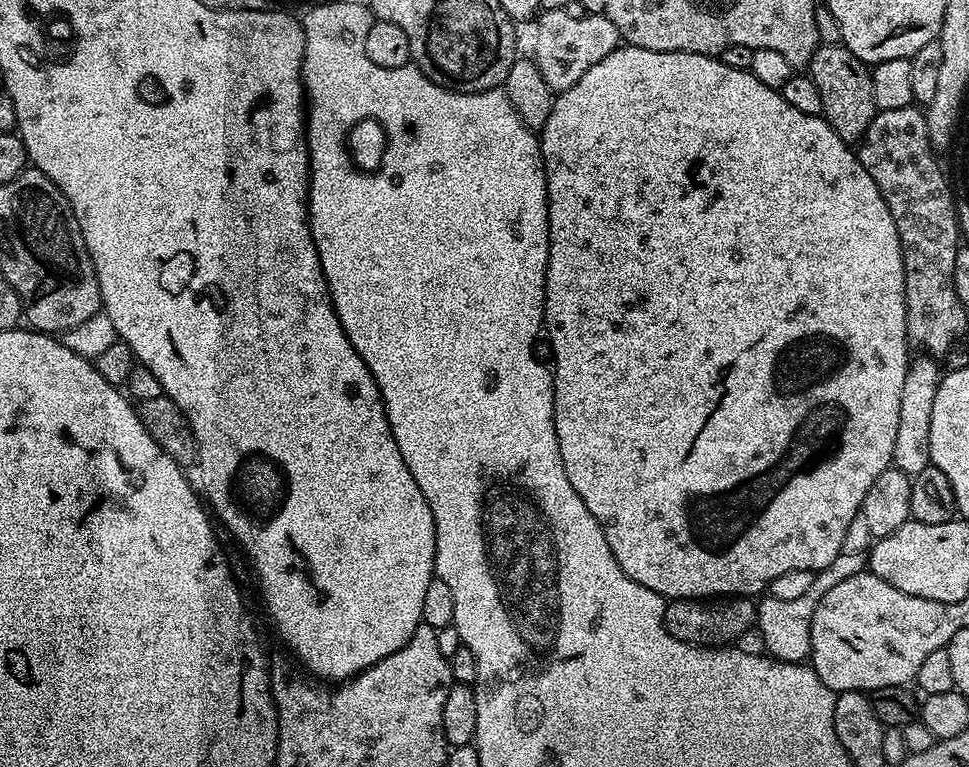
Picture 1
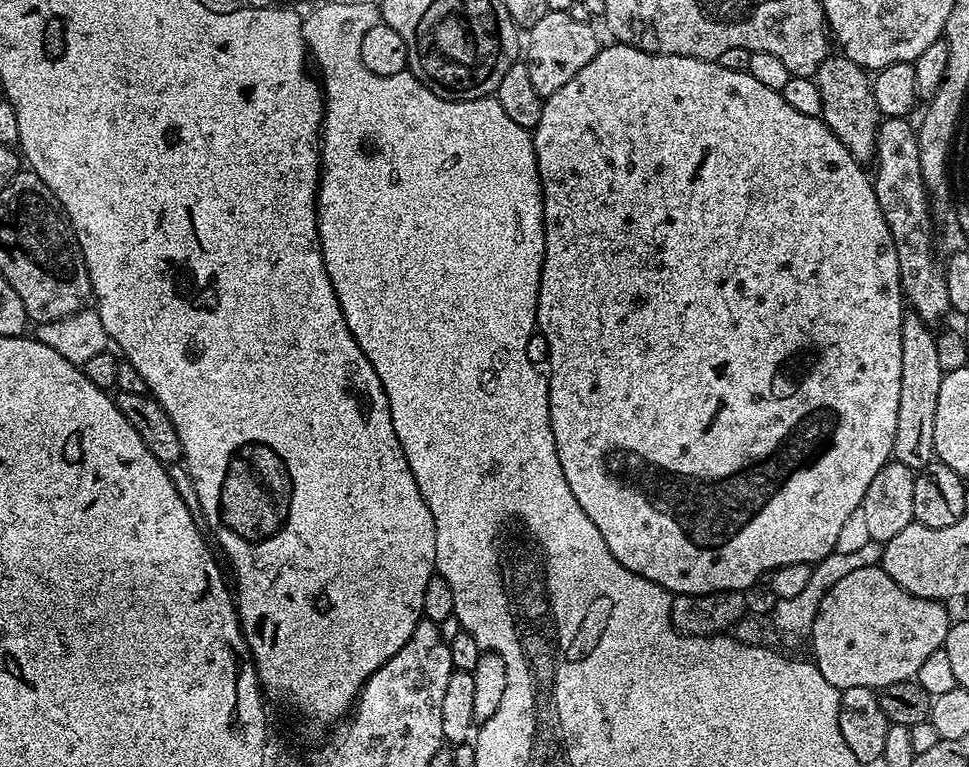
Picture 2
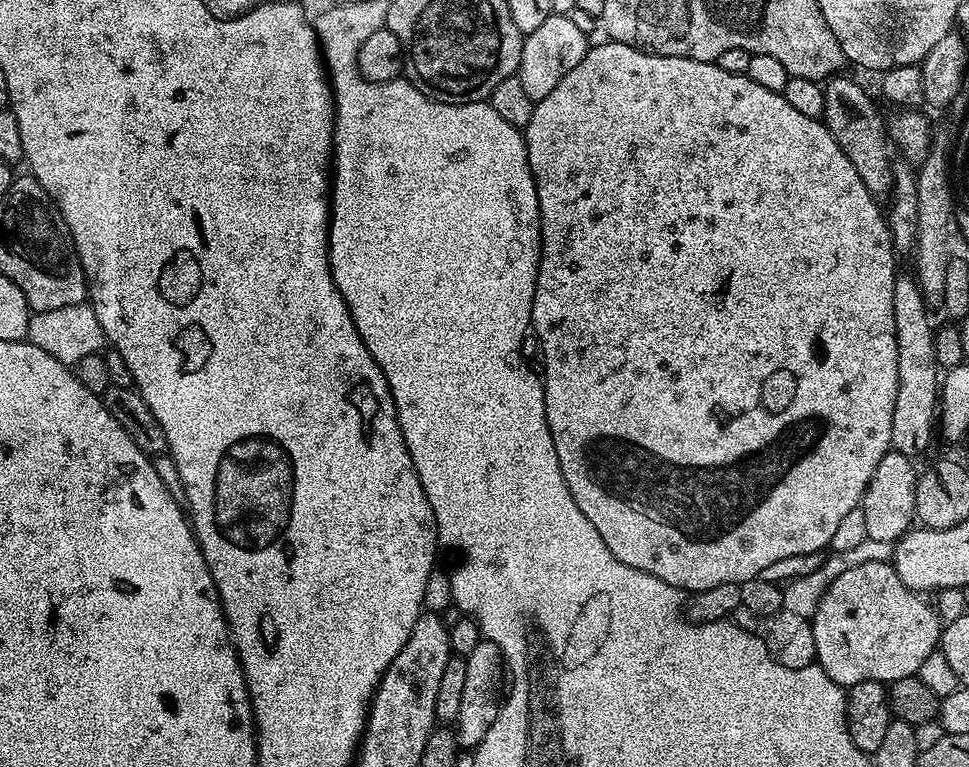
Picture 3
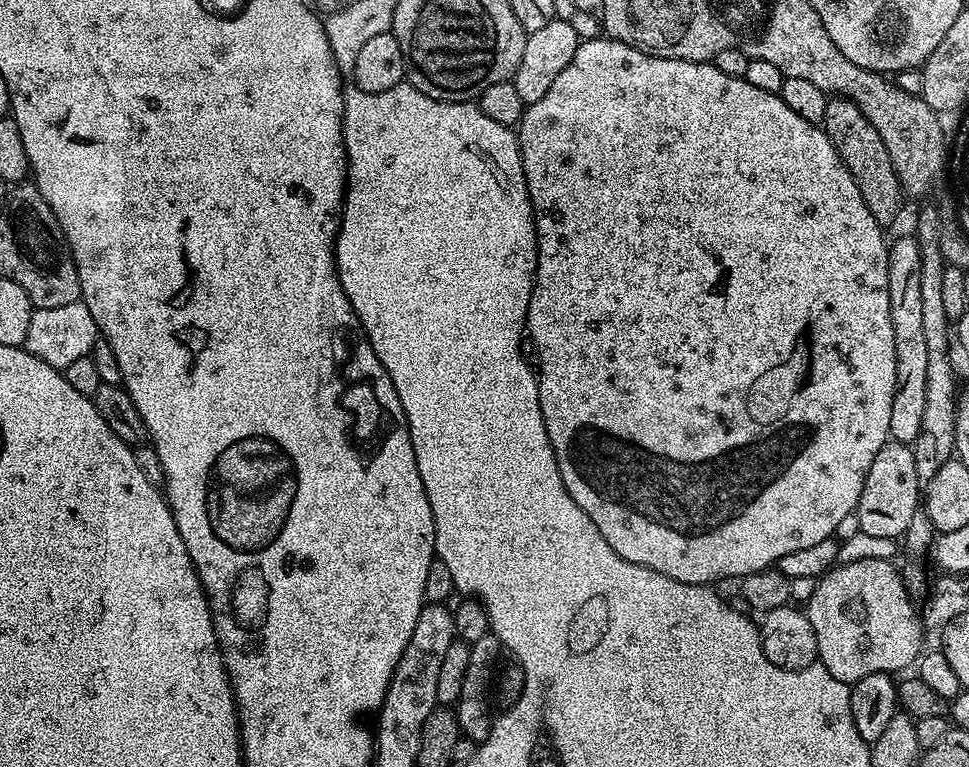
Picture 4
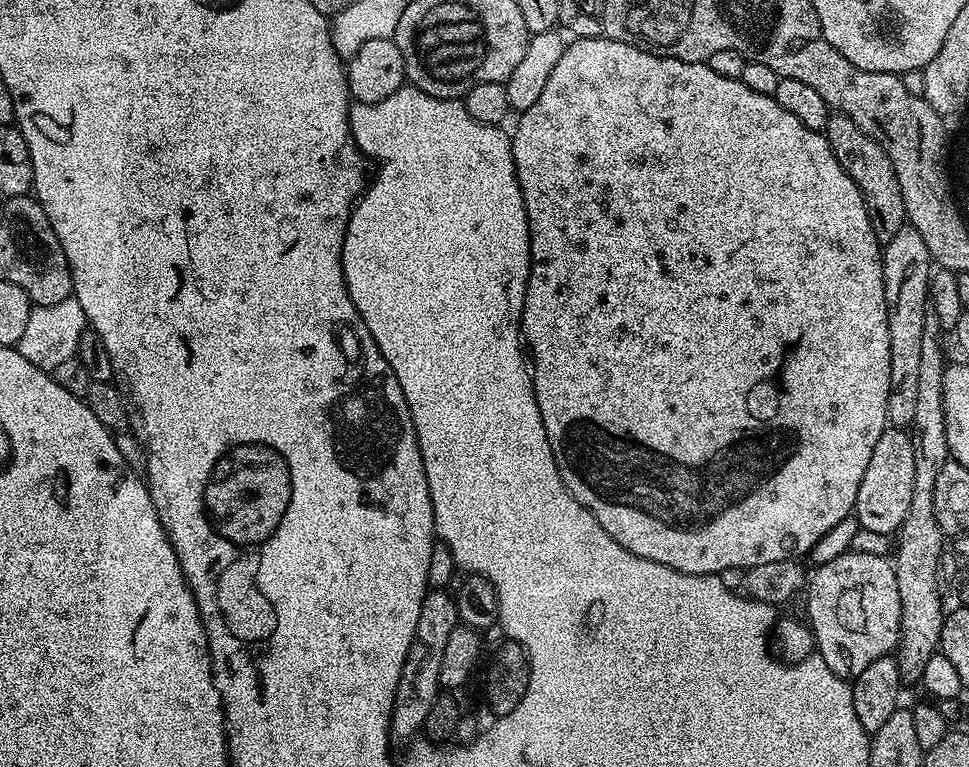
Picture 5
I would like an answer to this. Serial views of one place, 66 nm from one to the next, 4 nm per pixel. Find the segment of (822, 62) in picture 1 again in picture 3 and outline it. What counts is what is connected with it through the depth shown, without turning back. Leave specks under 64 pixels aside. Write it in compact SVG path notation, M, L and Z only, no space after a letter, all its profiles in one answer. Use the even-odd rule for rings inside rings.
M837 74L823 85L824 90L824 125L830 130L834 142L850 158L850 166L858 170L858 178L877 198L887 197L892 190L894 179L894 163L888 157L890 137L886 131L886 120L880 117L874 101L868 97L868 92L856 80L851 80L848 74Z

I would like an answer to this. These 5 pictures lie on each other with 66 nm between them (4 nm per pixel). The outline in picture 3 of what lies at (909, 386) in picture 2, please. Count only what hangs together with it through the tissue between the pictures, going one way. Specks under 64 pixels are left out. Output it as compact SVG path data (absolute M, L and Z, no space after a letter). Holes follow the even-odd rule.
M897 275L894 282L894 330L898 342L898 394L894 398L894 418L890 421L891 451L919 458L932 442L932 424L938 420L938 393L941 391L942 368L936 365L936 336L928 321L930 305L911 275Z

